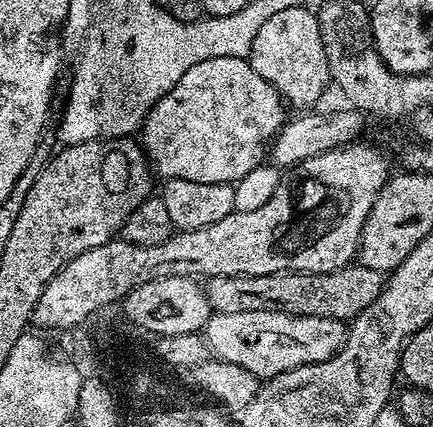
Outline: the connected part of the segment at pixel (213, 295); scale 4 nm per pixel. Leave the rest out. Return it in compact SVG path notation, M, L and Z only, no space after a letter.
M357 262L332 272L274 272L256 276L209 276L203 284L203 293L209 302L212 313L245 314L245 310L273 310L281 314L294 316L312 316L313 318L333 318L350 322L365 306L369 306L381 294L385 283L384 273L369 270Z

